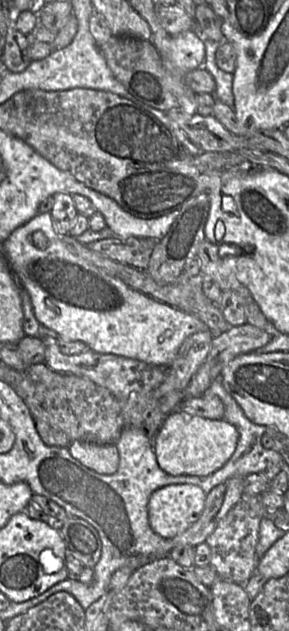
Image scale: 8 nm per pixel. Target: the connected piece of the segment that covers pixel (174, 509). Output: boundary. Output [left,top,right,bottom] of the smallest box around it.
[148,484,206,539]

